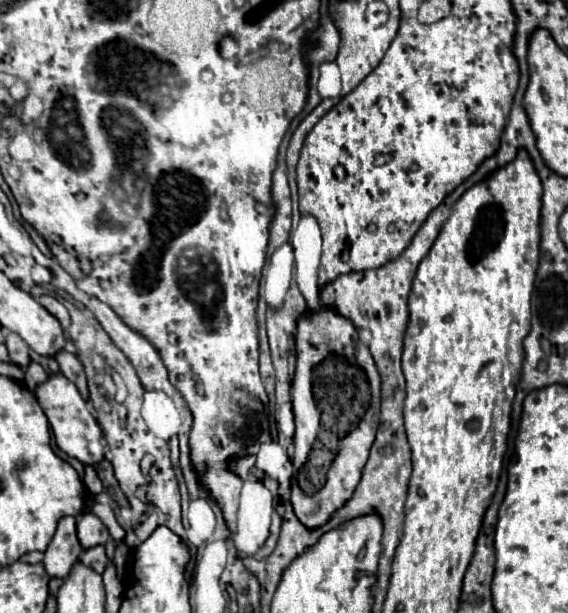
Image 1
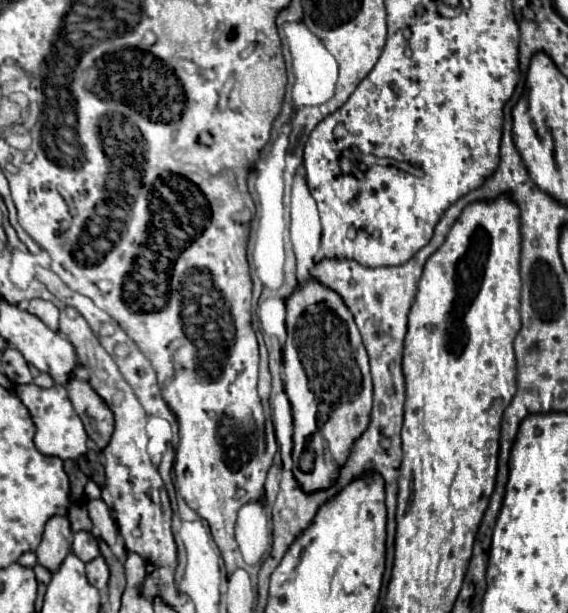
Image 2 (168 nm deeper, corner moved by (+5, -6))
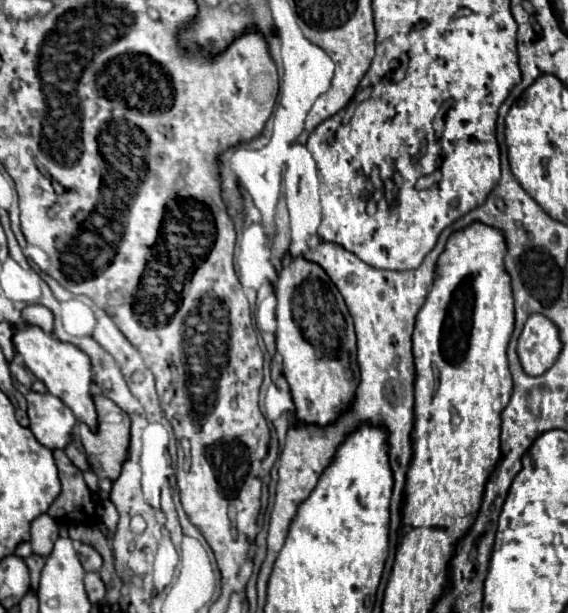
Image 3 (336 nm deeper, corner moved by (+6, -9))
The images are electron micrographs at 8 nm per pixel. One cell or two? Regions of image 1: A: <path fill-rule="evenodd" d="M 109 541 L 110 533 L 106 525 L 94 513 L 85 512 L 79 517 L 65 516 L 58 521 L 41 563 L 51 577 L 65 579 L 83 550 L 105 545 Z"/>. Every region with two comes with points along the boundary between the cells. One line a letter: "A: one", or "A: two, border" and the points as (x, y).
A: two, border (77, 517), (76, 536), (83, 549)

